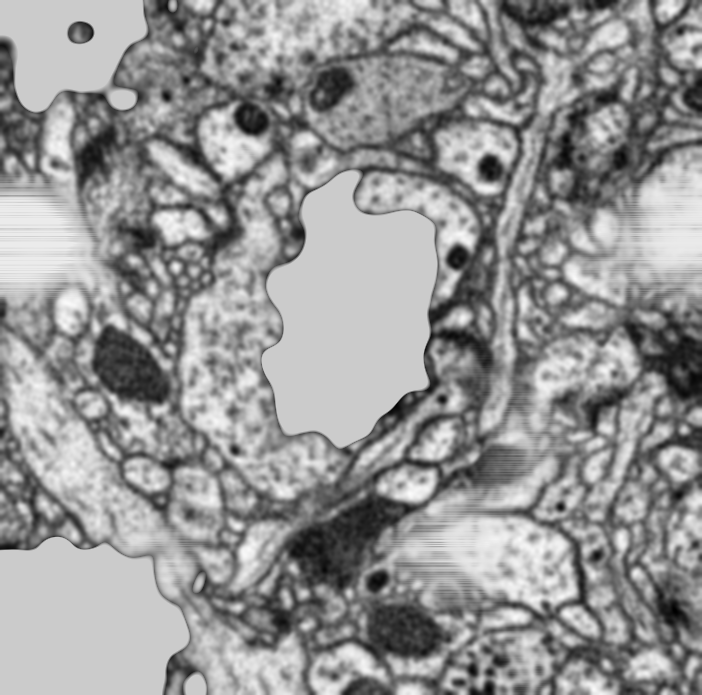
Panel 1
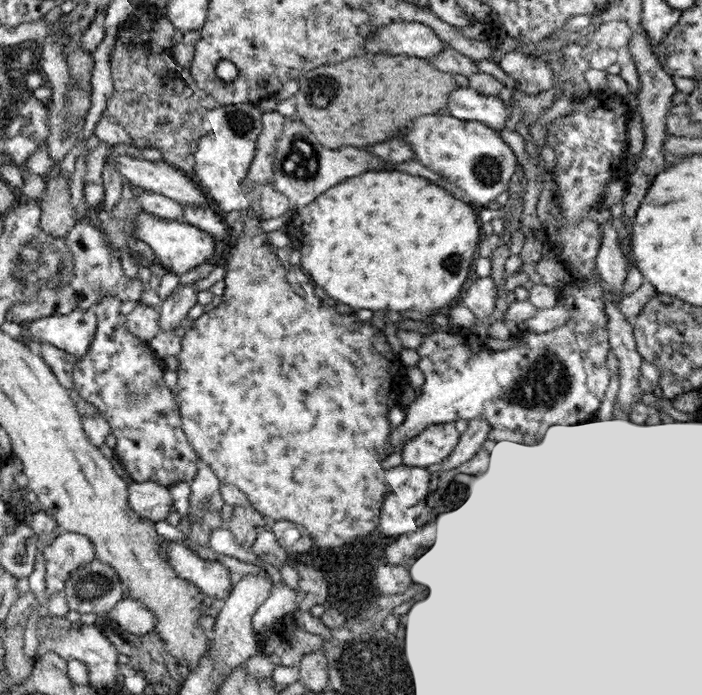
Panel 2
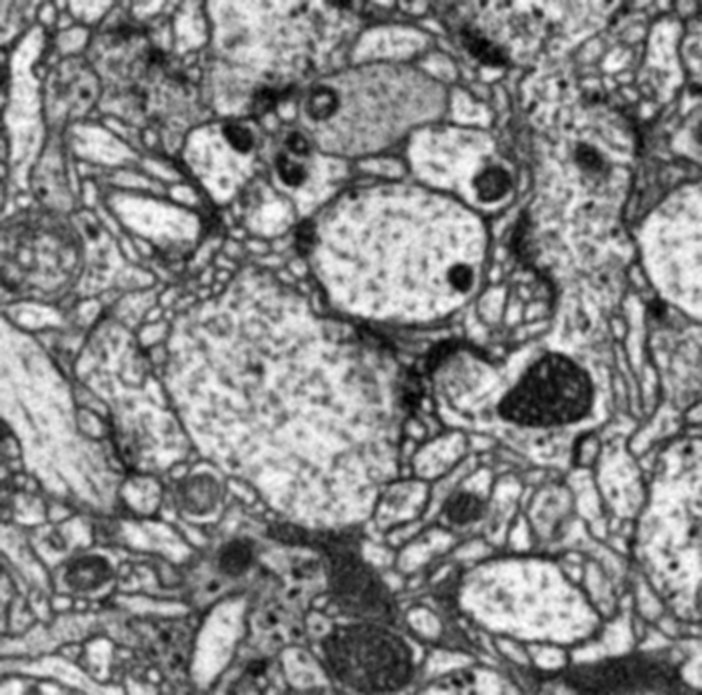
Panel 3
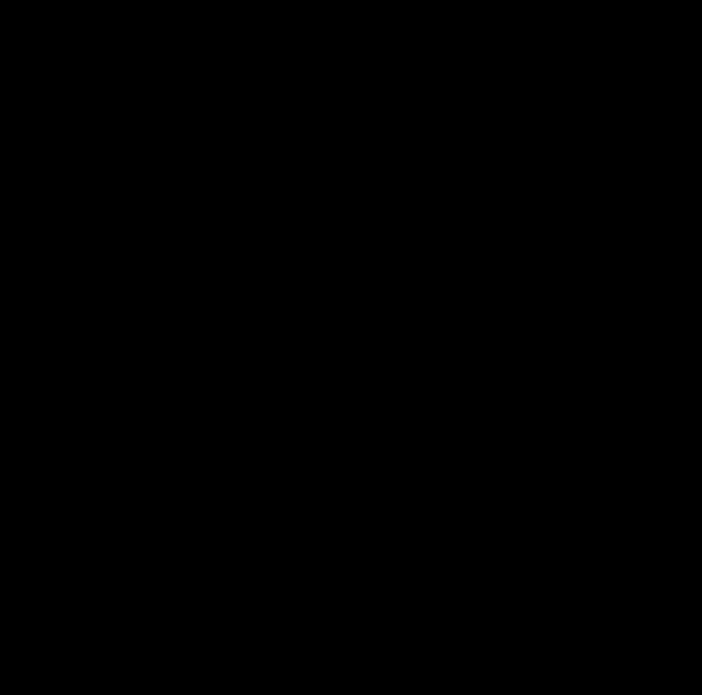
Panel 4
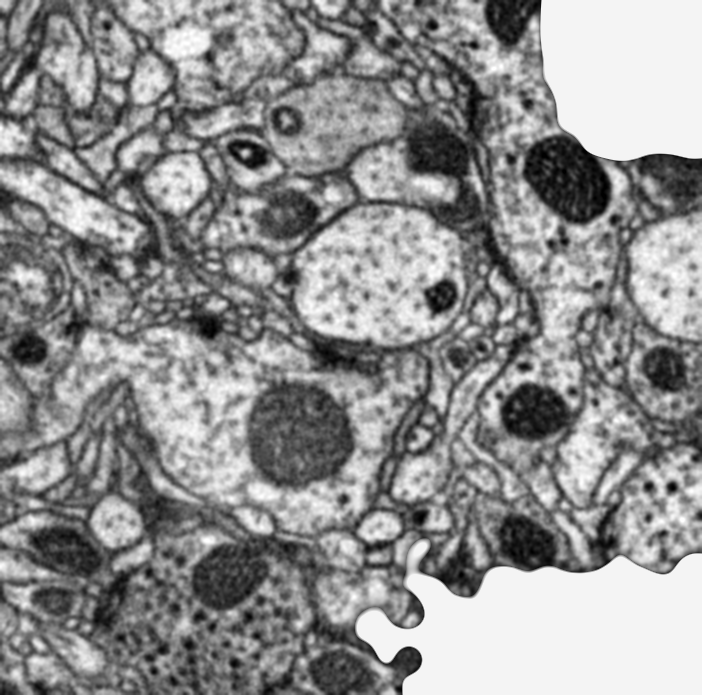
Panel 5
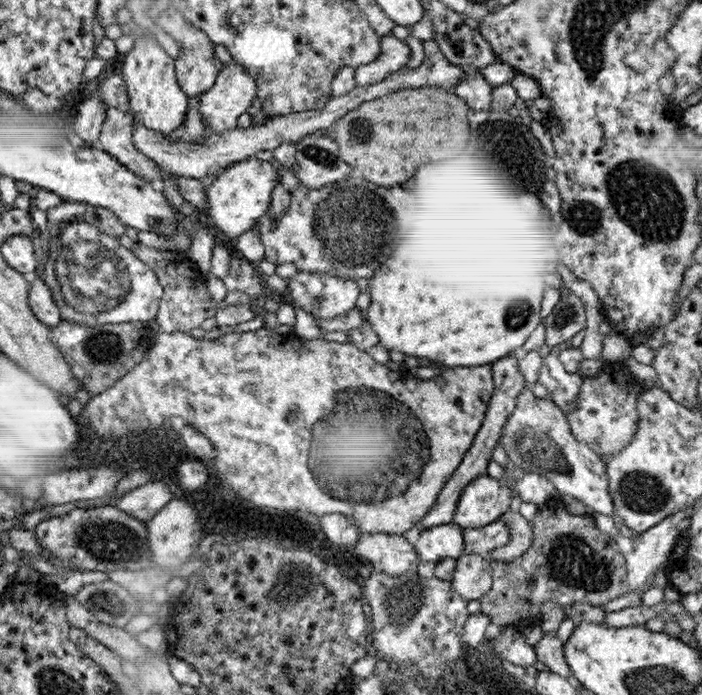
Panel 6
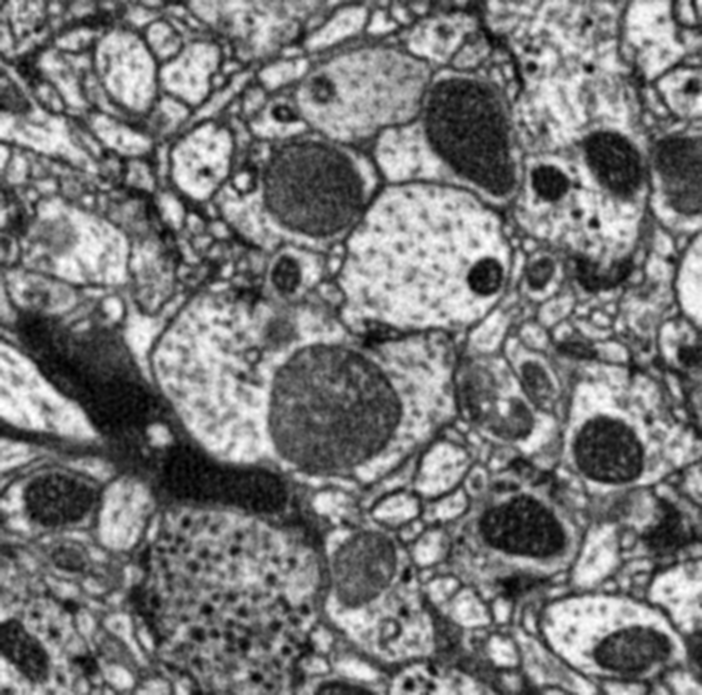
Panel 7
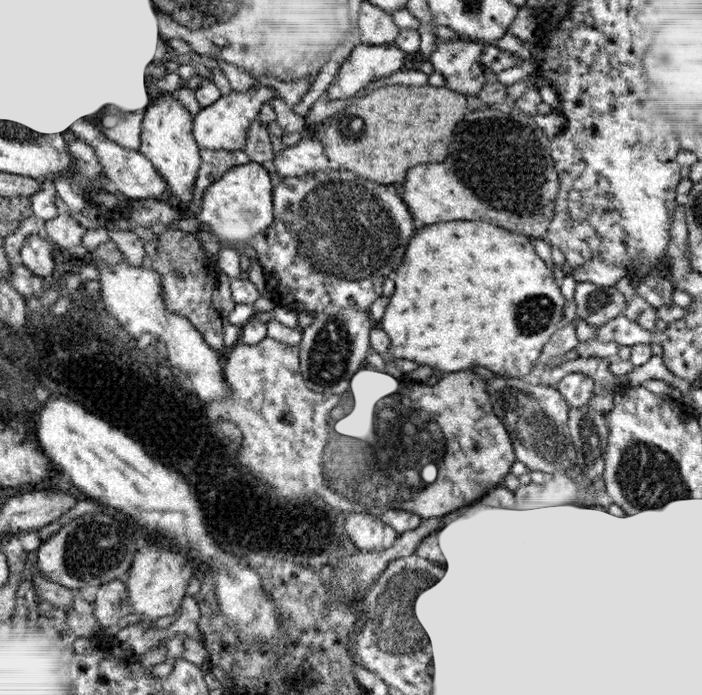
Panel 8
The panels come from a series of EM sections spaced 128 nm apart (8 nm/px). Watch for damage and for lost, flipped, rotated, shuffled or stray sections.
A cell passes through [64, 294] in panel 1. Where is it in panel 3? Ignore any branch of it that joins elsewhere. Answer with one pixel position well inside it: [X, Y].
[26, 314]

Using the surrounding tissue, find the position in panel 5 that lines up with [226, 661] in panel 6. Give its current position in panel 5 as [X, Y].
[169, 655]

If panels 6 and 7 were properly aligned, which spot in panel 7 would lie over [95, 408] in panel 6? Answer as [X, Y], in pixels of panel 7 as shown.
[58, 367]

